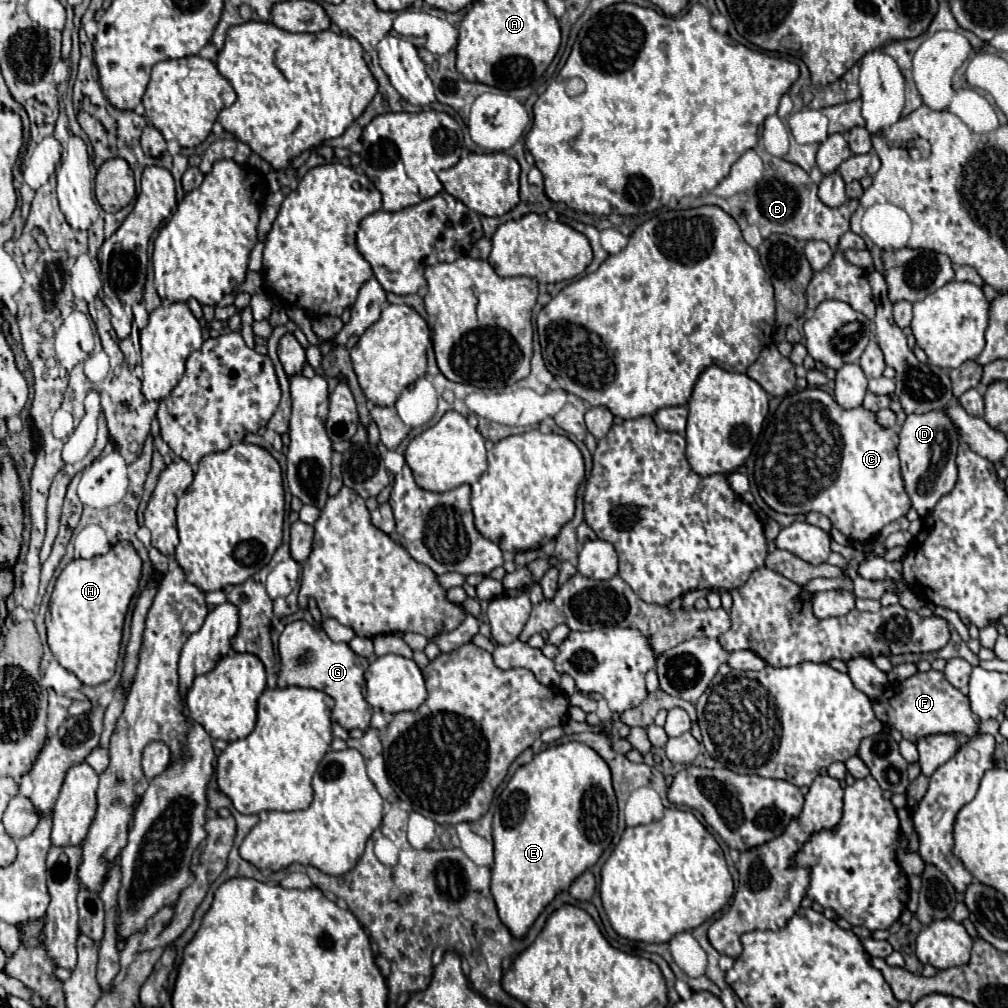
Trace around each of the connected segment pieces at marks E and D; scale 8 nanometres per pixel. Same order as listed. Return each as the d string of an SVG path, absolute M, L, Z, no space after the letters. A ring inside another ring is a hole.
M582 742L550 746L534 754L528 764L516 770L512 780L498 796L494 810L494 866L490 886L500 920L514 936L522 938L556 892L566 890L574 878L598 862L616 832L616 816L616 794L612 790L608 764L604 758L600 758L600 754Z
M930 410L928 414L908 414L902 428L900 428L900 442L898 442L898 454L900 454L900 466L902 466L902 478L904 488L912 500L912 508L924 518L936 502L950 494L958 480L956 470L956 454L958 454L960 434L956 426L952 426L952 420L944 410Z

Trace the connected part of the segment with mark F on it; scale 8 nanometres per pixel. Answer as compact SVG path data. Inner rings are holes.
M916 672L900 684L888 686L878 700L872 700L872 708L878 720L886 726L896 728L906 740L916 742L928 734L956 734L962 732L966 736L974 736L978 728L978 720L970 710L968 698L956 690L950 682L944 680L940 672Z

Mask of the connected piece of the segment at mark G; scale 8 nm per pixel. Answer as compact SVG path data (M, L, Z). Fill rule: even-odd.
M294 620L286 624L284 632L278 638L278 654L280 654L280 668L276 674L278 688L300 686L326 692L330 698L334 698L332 722L338 722L346 730L352 728L366 730L370 726L372 706L368 706L368 702L362 696L364 672L368 668L368 660L364 656L358 656L344 642L338 644L332 642L320 624L312 626L304 620Z

